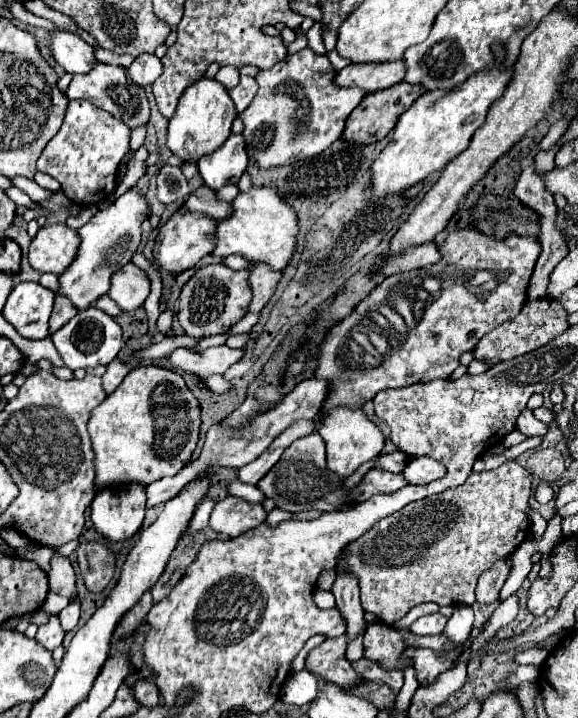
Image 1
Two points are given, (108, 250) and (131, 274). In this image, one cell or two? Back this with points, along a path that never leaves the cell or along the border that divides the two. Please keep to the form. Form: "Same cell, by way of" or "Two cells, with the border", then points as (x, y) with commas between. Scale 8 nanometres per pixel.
Two cells, with the border (107, 294), (110, 289), (110, 280), (113, 277), (113, 273), (131, 261)

